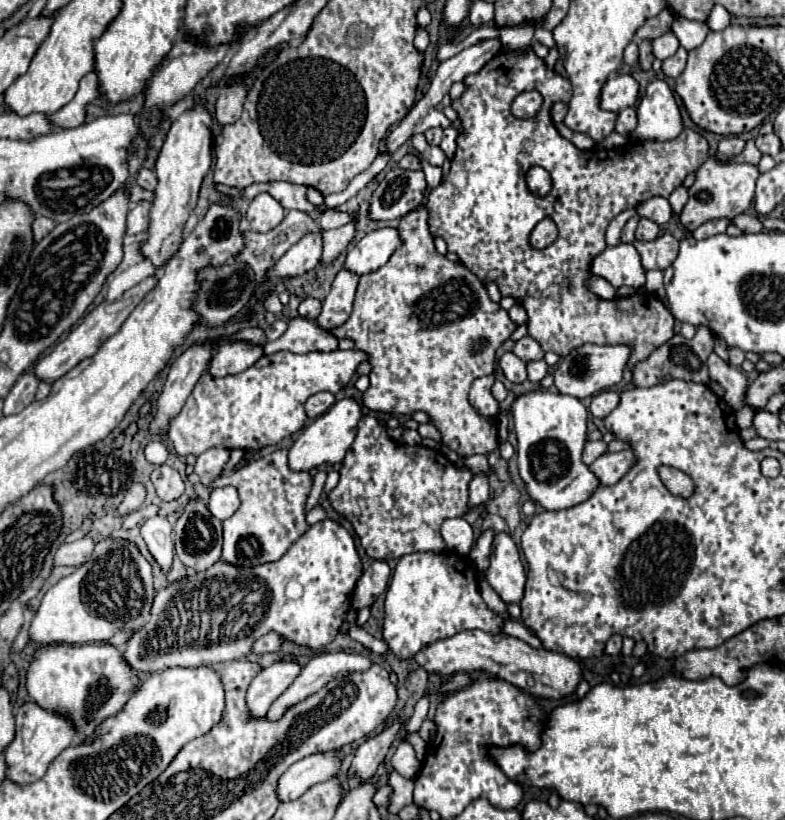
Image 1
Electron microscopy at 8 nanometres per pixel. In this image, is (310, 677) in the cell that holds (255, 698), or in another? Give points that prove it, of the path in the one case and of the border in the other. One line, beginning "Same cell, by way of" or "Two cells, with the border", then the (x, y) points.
Two cells, with the border (265, 718), (270, 705), (300, 675), (302, 665)

